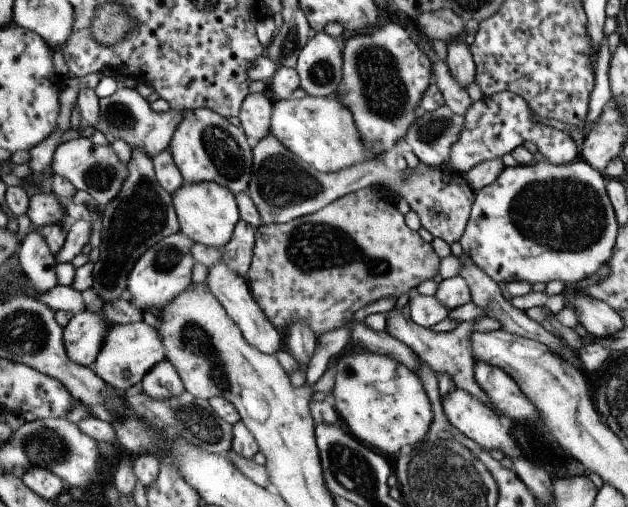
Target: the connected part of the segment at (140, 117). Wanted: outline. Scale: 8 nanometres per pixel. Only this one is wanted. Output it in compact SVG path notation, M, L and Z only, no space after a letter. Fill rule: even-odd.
M124 86L118 88L116 94L100 98L100 106L100 122L91 127L104 134L110 142L122 139L132 151L144 150L150 158L171 146L174 133L184 118L184 111L172 108L168 112L156 112L138 90Z

